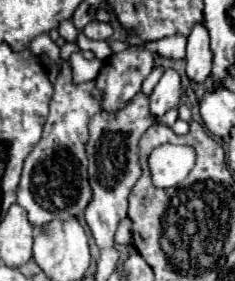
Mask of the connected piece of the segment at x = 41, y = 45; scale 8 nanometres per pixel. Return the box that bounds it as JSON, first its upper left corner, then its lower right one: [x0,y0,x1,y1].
[30,34,60,62]

